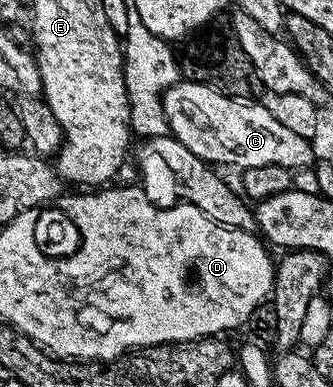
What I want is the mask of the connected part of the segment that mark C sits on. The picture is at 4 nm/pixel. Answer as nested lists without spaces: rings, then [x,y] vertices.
[[[187,80],[177,82],[169,90],[164,91],[162,97],[164,119],[168,122],[171,137],[176,138],[186,148],[190,148],[194,156],[209,164],[221,162],[224,166],[240,166],[241,171],[274,164],[295,172],[311,167],[312,161],[316,158],[315,152],[312,151],[313,143],[295,132],[290,132],[290,128],[285,128],[278,120],[274,120],[271,109],[267,105],[259,106],[259,101],[231,98],[206,84]]]

